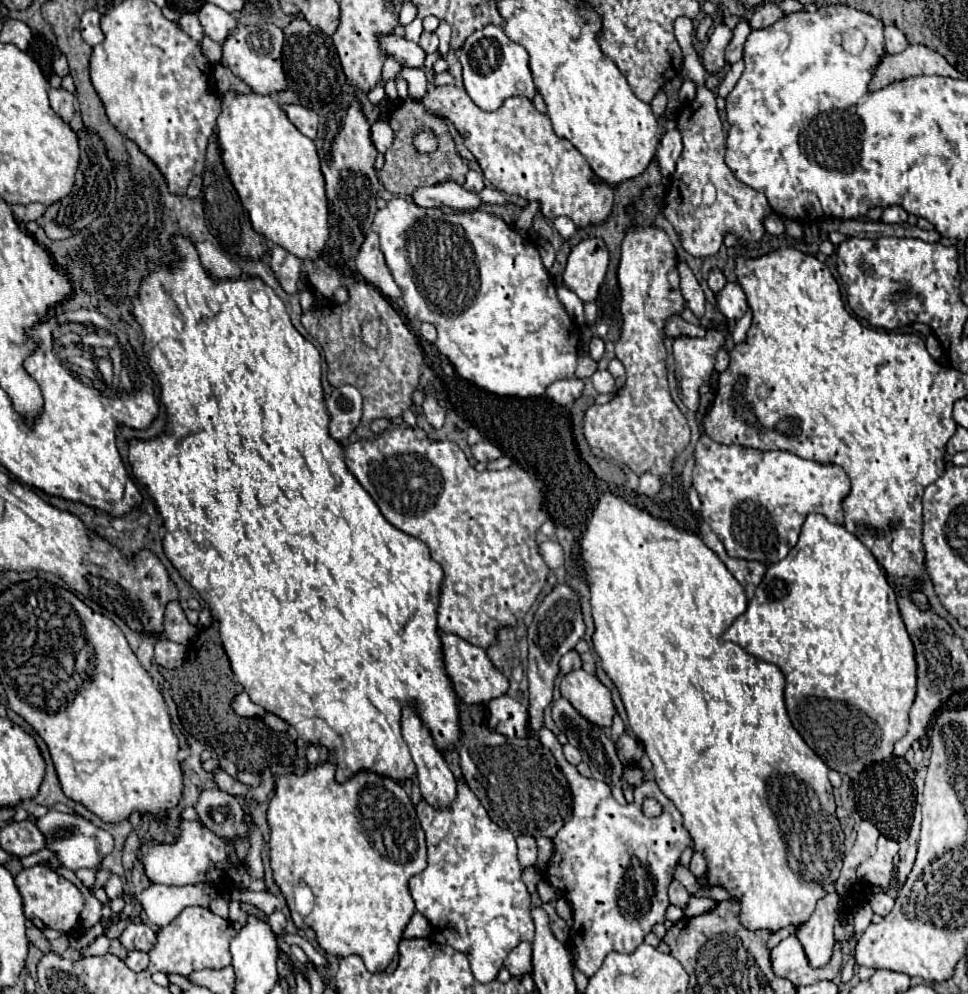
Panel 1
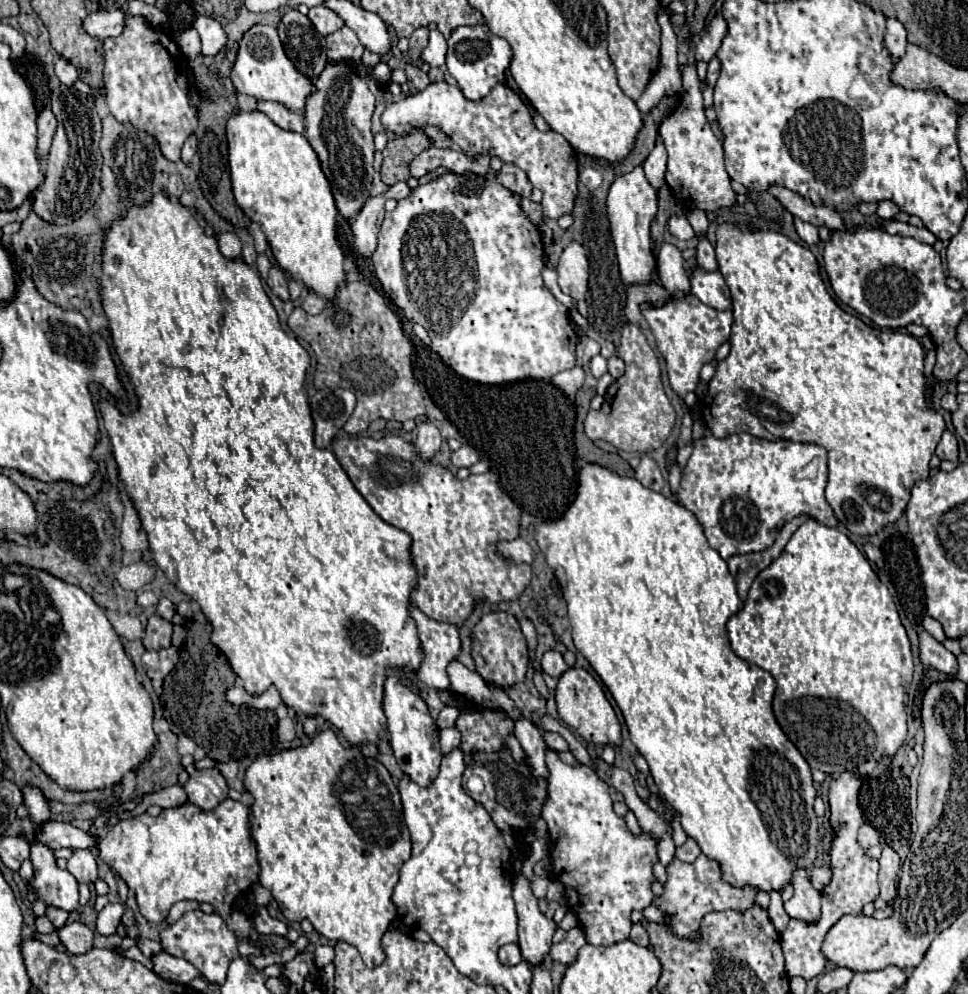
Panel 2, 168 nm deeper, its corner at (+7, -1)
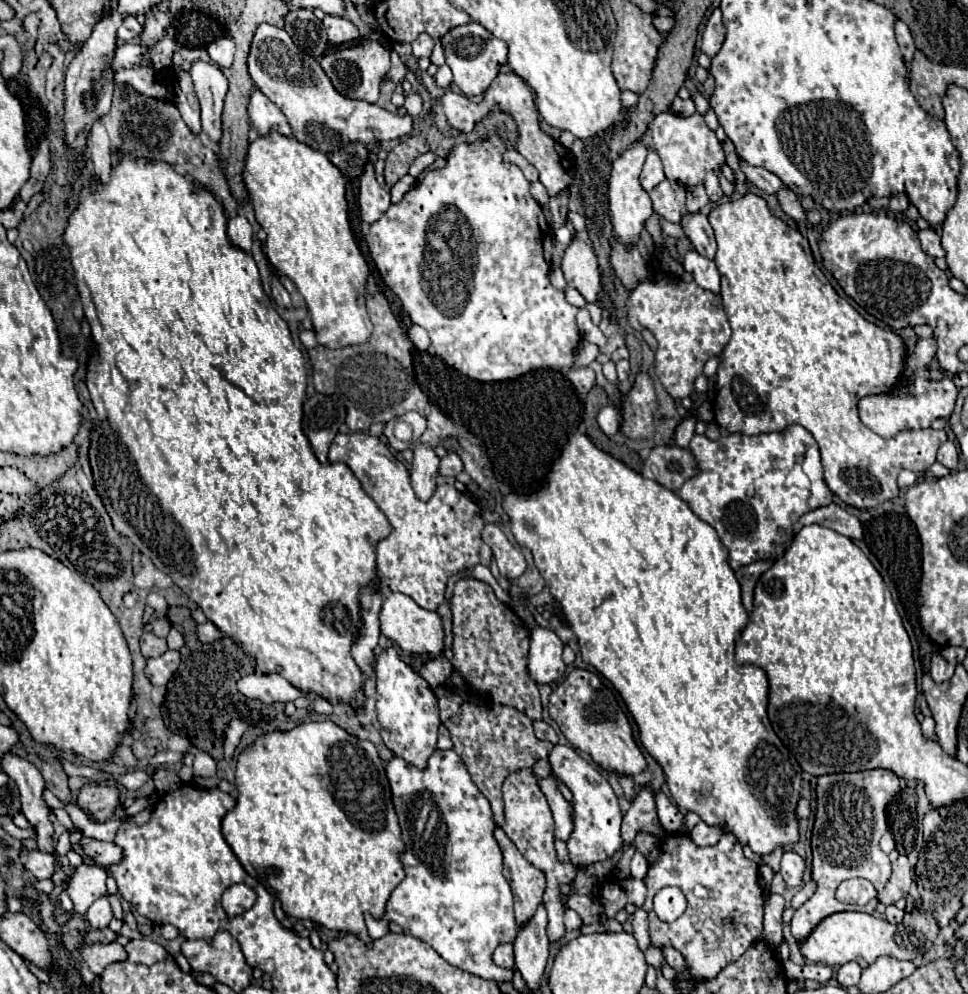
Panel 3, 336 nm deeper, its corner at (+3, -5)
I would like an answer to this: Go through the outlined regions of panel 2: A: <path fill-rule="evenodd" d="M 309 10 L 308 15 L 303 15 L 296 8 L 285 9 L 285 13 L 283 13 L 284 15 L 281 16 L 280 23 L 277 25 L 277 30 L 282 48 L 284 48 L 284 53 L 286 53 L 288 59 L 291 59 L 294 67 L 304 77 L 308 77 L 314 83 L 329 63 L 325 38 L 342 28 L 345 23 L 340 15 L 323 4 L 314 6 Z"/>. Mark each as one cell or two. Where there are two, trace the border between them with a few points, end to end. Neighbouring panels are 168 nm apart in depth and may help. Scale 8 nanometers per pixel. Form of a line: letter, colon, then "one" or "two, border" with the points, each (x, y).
A: two, border (307, 15), (311, 24), (325, 37)

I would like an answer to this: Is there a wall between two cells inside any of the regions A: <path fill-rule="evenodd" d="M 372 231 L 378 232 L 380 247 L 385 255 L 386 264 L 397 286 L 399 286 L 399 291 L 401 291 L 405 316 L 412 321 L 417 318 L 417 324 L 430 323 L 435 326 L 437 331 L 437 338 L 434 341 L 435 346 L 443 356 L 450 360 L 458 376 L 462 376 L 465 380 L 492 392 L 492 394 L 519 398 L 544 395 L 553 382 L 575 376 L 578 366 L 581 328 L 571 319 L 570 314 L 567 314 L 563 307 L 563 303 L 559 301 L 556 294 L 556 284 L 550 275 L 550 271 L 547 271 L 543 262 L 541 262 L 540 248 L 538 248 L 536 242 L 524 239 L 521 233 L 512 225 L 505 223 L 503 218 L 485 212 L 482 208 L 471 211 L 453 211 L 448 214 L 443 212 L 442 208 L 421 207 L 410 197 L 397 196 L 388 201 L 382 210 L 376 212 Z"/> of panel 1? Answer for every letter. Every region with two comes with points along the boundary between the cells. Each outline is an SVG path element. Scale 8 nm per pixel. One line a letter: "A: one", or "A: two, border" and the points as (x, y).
A: one

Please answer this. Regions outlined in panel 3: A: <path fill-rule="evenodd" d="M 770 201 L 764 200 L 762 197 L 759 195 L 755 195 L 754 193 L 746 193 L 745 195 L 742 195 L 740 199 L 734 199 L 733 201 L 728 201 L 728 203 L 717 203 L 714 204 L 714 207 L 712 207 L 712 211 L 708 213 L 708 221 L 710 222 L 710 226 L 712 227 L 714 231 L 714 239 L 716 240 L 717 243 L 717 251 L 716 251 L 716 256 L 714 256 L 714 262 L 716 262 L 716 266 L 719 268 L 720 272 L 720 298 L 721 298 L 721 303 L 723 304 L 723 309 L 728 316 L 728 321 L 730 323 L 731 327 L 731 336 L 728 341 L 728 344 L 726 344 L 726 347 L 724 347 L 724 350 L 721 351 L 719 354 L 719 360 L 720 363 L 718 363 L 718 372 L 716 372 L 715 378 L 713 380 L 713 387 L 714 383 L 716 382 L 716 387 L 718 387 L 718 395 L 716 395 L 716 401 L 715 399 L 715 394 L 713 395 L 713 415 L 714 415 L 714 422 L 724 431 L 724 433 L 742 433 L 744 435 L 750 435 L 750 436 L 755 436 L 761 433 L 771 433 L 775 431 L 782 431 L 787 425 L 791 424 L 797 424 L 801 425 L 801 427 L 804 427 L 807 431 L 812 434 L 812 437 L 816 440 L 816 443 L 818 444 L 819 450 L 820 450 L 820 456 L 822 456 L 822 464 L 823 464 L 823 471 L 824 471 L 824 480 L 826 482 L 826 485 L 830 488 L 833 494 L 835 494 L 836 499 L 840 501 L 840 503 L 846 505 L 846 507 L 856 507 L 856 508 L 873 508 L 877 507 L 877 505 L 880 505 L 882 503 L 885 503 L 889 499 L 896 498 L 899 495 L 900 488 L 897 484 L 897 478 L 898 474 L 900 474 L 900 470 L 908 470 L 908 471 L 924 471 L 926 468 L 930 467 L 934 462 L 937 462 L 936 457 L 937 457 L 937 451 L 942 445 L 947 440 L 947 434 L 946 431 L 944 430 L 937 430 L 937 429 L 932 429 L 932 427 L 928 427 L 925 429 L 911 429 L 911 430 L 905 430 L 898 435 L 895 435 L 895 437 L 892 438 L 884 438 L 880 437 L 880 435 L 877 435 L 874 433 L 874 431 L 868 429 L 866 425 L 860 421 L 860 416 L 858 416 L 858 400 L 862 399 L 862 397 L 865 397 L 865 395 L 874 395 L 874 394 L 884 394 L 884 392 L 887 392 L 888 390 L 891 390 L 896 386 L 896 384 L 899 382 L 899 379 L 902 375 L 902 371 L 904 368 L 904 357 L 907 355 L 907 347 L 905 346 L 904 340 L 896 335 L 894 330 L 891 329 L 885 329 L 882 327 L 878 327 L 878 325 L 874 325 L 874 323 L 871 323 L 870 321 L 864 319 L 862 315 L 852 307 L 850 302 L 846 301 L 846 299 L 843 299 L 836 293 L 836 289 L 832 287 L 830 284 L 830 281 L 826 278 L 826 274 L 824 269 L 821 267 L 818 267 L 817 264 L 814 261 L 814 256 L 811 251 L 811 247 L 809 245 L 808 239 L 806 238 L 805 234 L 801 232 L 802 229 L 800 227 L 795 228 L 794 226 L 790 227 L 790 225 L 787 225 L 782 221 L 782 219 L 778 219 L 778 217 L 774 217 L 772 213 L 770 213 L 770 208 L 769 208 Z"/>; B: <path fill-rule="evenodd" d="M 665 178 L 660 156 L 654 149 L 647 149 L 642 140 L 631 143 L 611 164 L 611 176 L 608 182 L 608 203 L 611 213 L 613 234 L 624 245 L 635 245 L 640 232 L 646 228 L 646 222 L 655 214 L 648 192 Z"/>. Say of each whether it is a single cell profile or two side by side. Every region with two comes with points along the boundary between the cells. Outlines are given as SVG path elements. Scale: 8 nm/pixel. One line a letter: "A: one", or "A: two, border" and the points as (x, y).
A: one
B: two, border (649, 151), (638, 175), (639, 184), (647, 192)

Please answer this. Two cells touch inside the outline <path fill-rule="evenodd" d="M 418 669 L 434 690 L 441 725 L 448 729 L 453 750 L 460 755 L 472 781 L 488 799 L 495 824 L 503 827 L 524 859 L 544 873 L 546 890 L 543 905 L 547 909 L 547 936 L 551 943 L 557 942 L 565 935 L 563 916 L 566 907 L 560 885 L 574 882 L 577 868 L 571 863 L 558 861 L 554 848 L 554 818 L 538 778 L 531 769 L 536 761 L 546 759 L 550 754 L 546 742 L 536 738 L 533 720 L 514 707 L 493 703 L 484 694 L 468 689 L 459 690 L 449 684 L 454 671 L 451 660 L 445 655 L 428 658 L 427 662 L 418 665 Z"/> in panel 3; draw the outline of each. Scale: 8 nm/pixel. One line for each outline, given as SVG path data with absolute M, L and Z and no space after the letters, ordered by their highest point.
M445 655L428 658L418 665L419 673L426 679L437 698L440 722L448 729L453 750L460 755L472 781L491 805L495 824L504 826L502 785L504 779L523 768L532 768L539 759L546 759L550 751L546 742L537 739L533 720L514 707L493 703L492 699L479 692L459 690L448 683L454 673L453 664Z
M523 768L510 773L502 785L504 804L503 829L514 842L514 845L531 865L540 869L546 877L546 890L543 893L543 905L547 909L547 936L550 942L557 942L565 935L563 916L565 914L565 902L560 893L560 885L574 882L577 868L571 863L558 861L554 848L555 824L548 800L540 788L538 778L533 774L533 769Z

